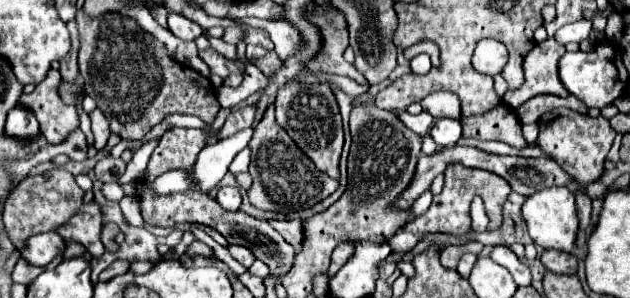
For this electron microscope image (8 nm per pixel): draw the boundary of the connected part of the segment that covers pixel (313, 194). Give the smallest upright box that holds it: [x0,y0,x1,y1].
[248,104,338,212]

